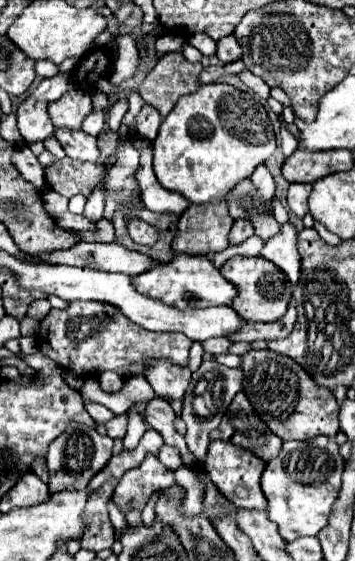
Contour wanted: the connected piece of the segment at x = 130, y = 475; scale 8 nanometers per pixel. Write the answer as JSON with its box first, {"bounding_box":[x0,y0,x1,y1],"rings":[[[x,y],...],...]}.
{"bounding_box":[113,454,175,512],"rings":[[[149,454],[141,466],[125,472],[119,480],[113,500],[121,512],[141,512],[149,496],[157,490],[171,488],[175,484],[175,474],[165,468],[157,456]]]}

